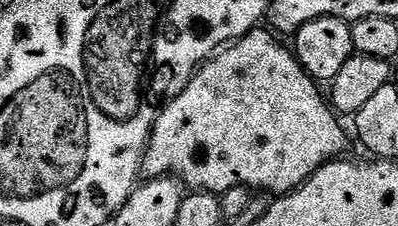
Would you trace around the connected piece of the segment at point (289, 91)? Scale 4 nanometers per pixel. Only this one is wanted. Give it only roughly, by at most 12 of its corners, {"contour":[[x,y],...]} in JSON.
{"contour":[[251,30],[159,109],[147,179],[289,194],[346,150],[289,45]]}

